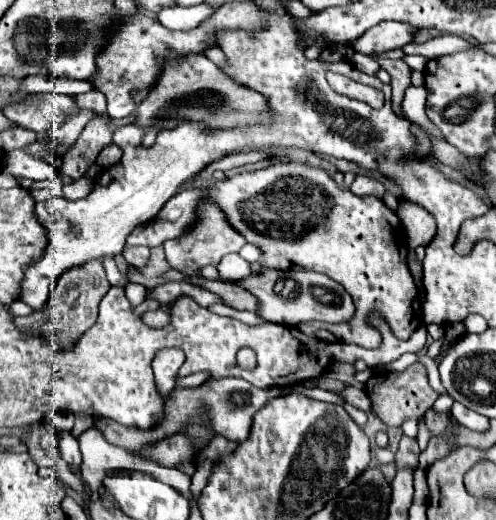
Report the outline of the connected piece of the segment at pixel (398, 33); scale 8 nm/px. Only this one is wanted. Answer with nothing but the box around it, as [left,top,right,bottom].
[354,22,418,56]

